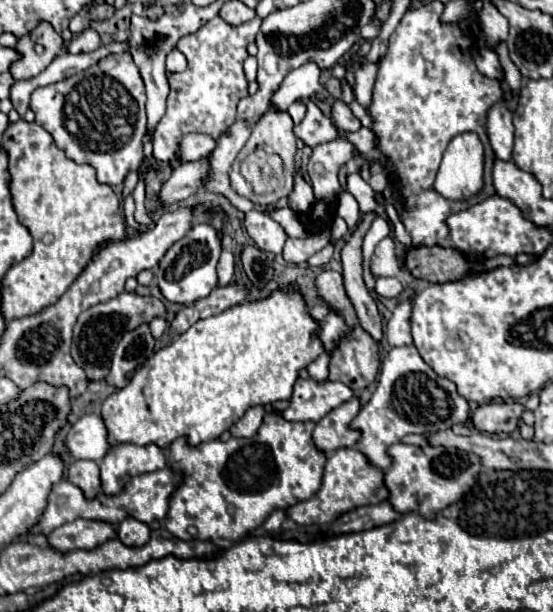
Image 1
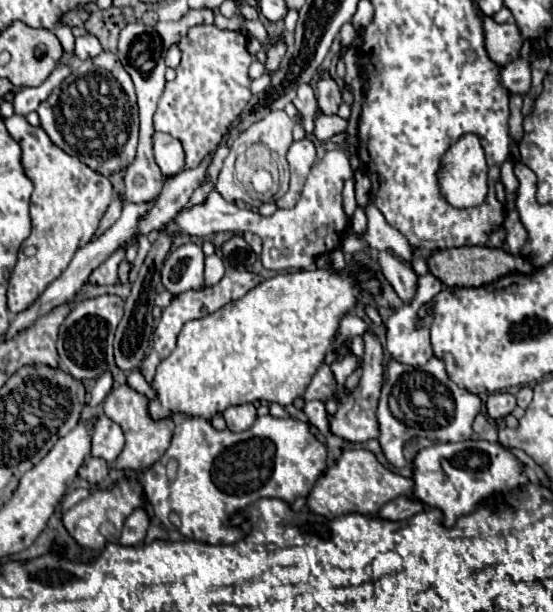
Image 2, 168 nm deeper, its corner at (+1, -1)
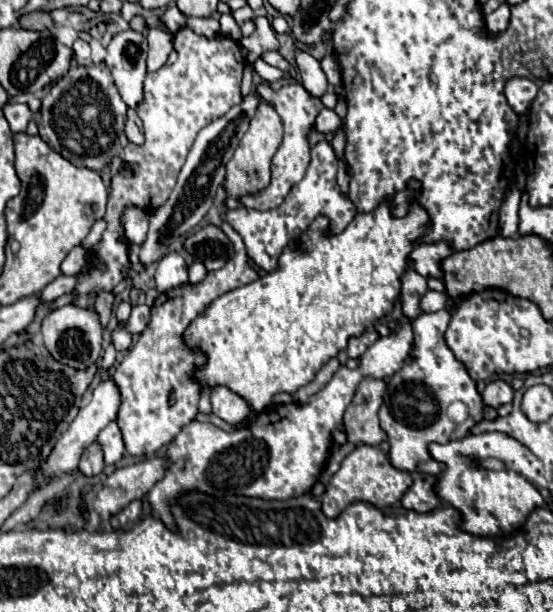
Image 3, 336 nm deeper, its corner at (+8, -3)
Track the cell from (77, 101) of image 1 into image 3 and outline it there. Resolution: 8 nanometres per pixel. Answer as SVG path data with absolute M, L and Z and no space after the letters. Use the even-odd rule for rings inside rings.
M105 62L69 68L69 72L43 96L41 108L35 112L33 120L39 126L39 136L57 154L79 168L103 170L113 158L123 154L129 142L125 136L127 104L121 100Z

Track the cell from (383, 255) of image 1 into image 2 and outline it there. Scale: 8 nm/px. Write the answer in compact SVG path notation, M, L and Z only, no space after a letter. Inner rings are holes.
M380 252L378 262L380 262L380 268L382 268L382 274L394 286L400 300L402 302L412 302L412 298L414 298L414 282L418 282L416 272L390 252Z

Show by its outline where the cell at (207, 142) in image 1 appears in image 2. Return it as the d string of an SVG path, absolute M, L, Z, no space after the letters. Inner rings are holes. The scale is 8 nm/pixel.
M156 132L152 148L154 148L156 164L160 166L164 180L168 180L168 178L182 172L184 152L182 152L182 146L180 146L180 142L176 138L172 138L170 134Z

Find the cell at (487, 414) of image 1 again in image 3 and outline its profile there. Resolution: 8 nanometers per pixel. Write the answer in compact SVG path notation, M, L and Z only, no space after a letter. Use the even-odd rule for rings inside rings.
M495 380L495 382L489 382L483 390L483 404L485 406L491 406L491 408L499 408L507 402L513 400L513 388L503 382L503 380Z

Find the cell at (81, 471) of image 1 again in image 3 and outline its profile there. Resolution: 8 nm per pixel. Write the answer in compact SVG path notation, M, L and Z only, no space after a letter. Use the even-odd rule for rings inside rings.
M91 444L87 448L87 452L83 452L81 462L79 462L79 472L83 476L99 476L103 472L103 452L99 448L99 444Z

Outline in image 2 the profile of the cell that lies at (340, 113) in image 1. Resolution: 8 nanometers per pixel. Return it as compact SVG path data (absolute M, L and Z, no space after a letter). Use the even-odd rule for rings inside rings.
M328 70L320 72L320 78L318 78L318 84L316 84L316 90L318 90L318 106L324 114L336 114L338 112L338 106L342 102L342 90L340 86L336 84L336 80L330 76Z

